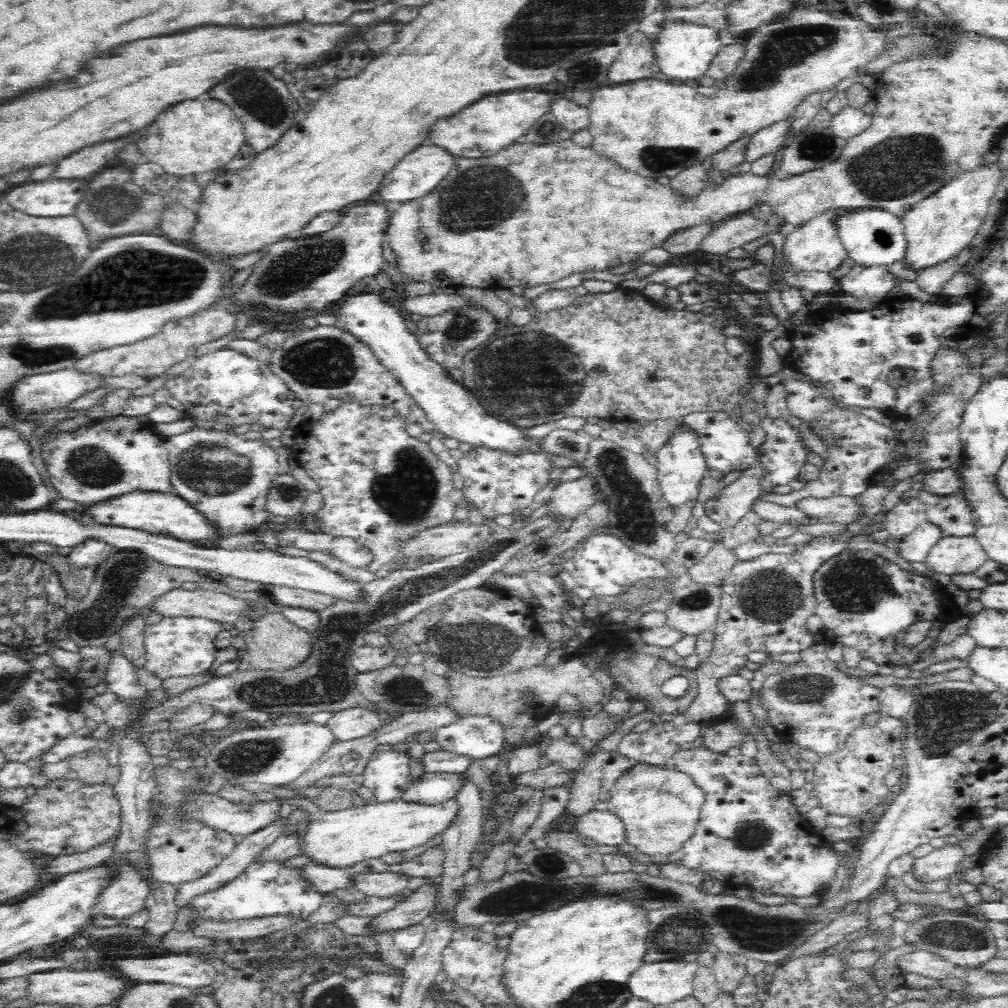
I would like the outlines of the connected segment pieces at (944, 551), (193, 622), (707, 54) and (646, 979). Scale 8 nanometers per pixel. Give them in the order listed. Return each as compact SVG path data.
M945 536L931 548L923 562L937 573L950 576L973 573L988 559L975 537Z
M171 616L148 625L144 630L145 664L148 673L160 680L170 677L191 677L208 672L215 660L215 638L222 632L221 624L207 617Z
M670 19L664 22L661 31L653 38L655 62L659 70L673 80L696 82L700 76L706 74L712 59L722 46L716 29L682 19Z
M696 961L642 963L628 979L632 995L656 1006L684 1000L693 993L693 982L700 965Z

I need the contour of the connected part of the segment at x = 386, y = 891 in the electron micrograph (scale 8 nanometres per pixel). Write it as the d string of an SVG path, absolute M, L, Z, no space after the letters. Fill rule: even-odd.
M402 871L358 873L352 874L352 877L354 877L354 887L368 896L394 898L394 896L405 896L410 893L408 891L410 877Z

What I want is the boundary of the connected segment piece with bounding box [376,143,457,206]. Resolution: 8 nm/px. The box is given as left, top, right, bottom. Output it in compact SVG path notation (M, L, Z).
M425 143L418 145L408 156L384 176L378 194L384 201L391 205L404 204L410 200L420 199L422 196L432 192L432 189L452 170L457 157L446 149L436 144Z

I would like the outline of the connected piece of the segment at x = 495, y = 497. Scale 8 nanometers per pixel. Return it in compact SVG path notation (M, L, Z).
M473 447L457 460L458 472L464 480L464 487L461 489L463 498L474 502L484 518L488 518L486 521L492 521L490 518L499 514L519 516L528 504L532 505L534 496L552 481L549 477L552 462L544 456L540 450L528 450L523 455L512 456L505 452Z

